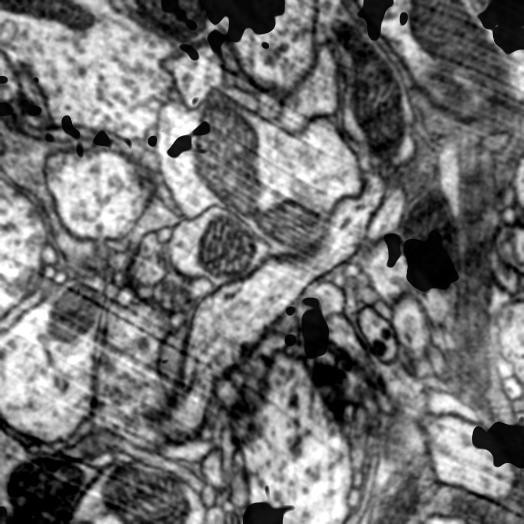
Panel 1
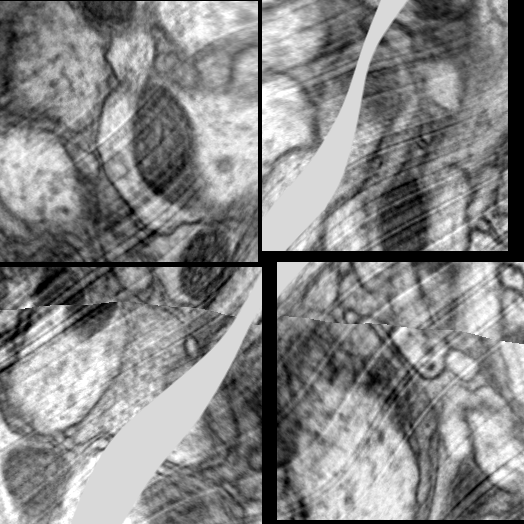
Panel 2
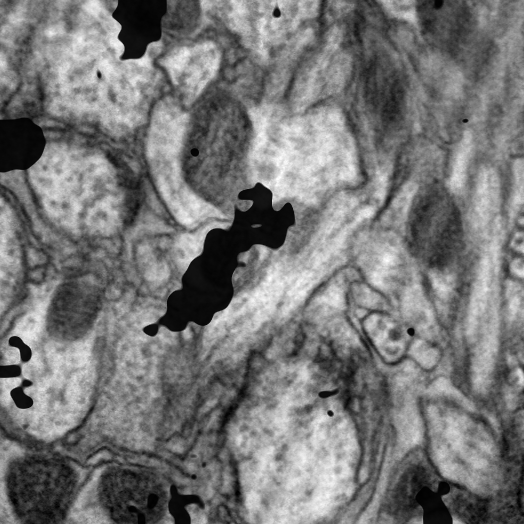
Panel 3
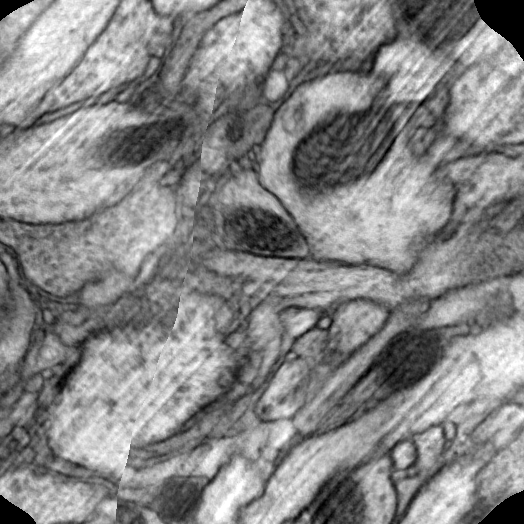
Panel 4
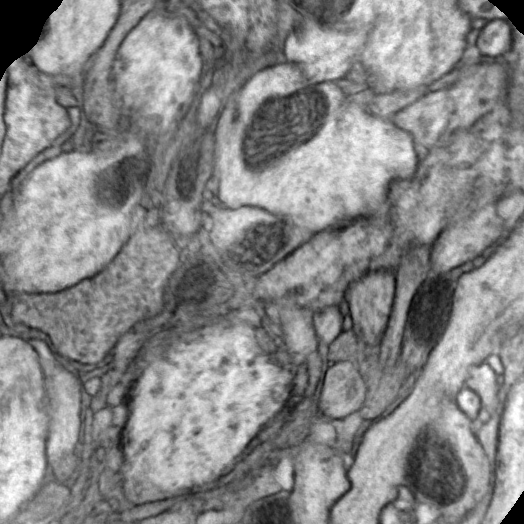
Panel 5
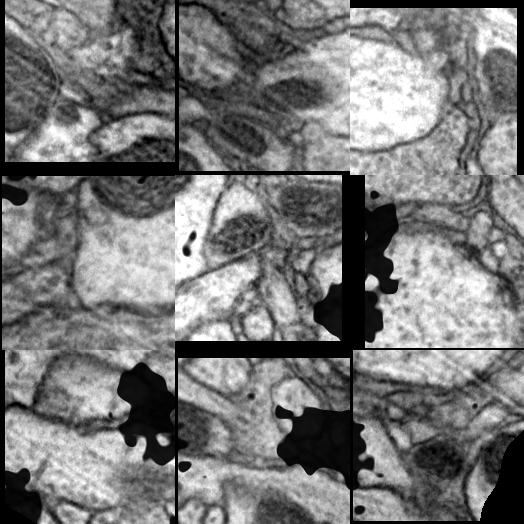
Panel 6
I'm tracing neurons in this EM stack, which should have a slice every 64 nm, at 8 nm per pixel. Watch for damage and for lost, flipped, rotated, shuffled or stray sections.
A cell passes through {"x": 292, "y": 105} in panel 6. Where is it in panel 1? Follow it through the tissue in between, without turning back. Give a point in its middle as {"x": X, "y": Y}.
{"x": 42, "y": 379}

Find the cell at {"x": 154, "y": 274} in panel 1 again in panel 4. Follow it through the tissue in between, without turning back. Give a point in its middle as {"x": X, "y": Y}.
{"x": 234, "y": 136}

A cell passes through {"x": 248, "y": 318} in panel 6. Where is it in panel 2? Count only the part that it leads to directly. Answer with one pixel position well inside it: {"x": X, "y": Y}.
{"x": 324, "y": 292}

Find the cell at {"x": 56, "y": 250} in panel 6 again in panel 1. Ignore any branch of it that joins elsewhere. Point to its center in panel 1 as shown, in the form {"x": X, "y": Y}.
{"x": 269, "y": 103}

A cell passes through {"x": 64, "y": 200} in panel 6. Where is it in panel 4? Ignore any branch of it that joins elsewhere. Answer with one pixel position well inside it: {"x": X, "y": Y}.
{"x": 419, "y": 113}

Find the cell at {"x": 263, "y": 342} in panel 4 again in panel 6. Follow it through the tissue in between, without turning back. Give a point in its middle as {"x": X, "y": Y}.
{"x": 280, "y": 299}

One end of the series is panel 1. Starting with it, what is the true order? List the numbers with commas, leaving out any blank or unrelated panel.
1, 3, 2, 4, 5, 6

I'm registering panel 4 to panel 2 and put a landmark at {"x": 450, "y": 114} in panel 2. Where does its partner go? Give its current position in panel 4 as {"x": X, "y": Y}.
{"x": 514, "y": 316}

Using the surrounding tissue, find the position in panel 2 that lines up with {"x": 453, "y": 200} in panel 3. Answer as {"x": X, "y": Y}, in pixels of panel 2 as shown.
{"x": 421, "y": 196}

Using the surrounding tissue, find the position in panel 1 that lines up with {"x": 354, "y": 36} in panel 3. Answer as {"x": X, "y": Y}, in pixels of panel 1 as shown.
{"x": 344, "y": 48}

